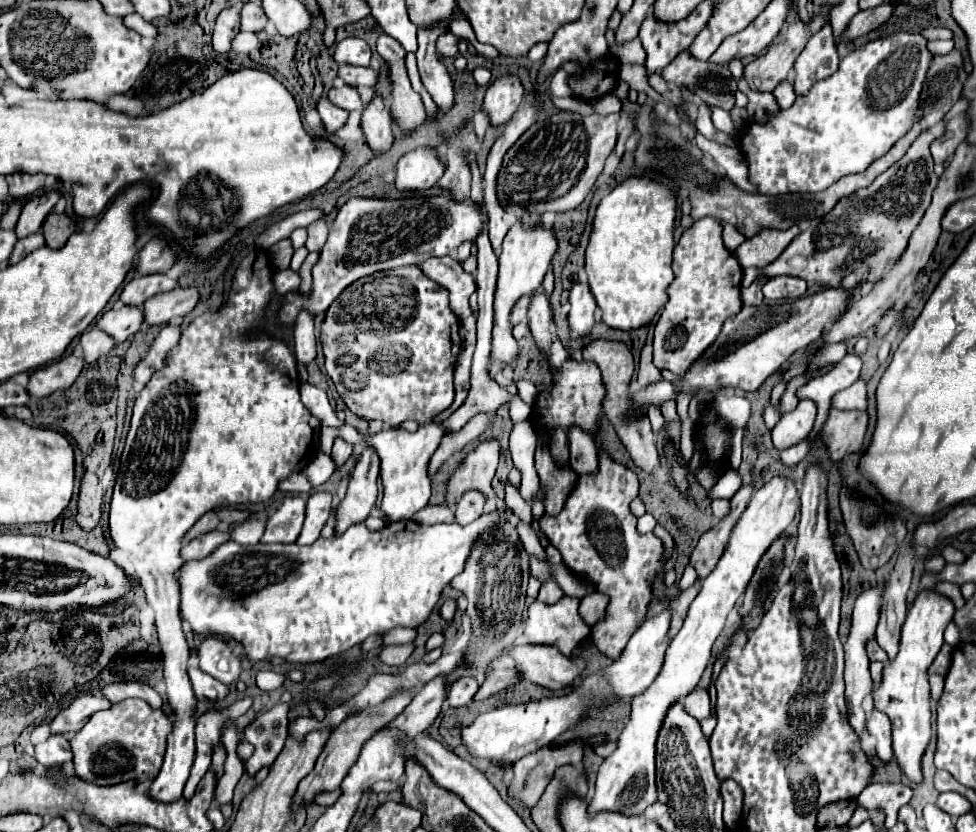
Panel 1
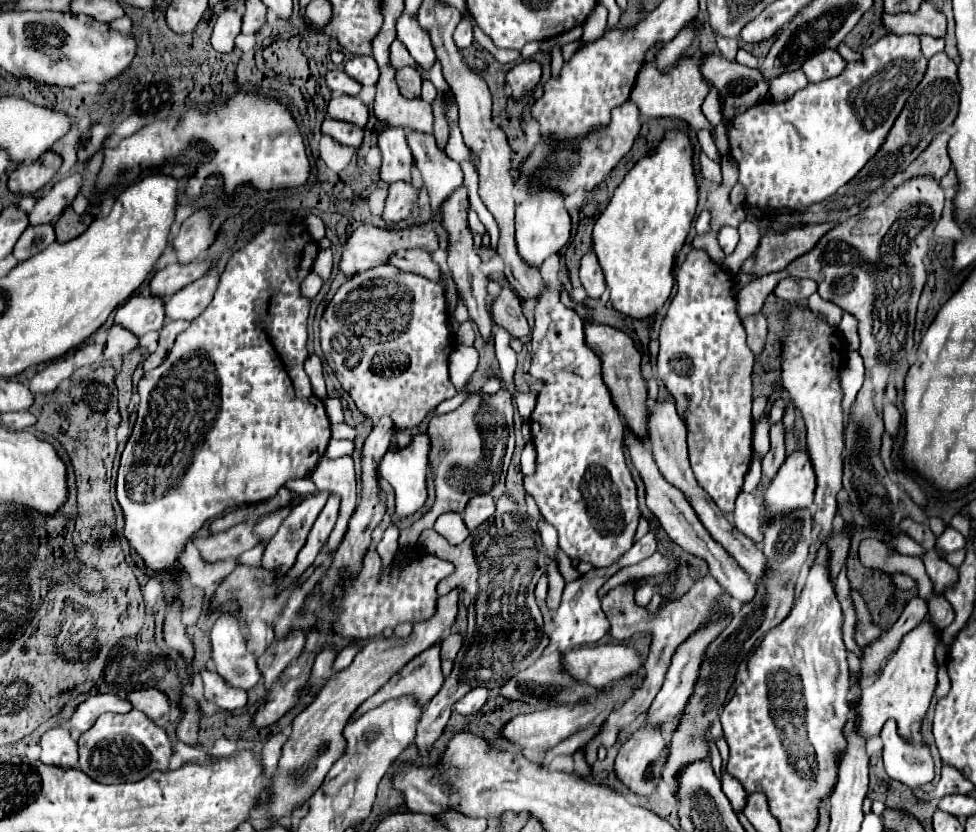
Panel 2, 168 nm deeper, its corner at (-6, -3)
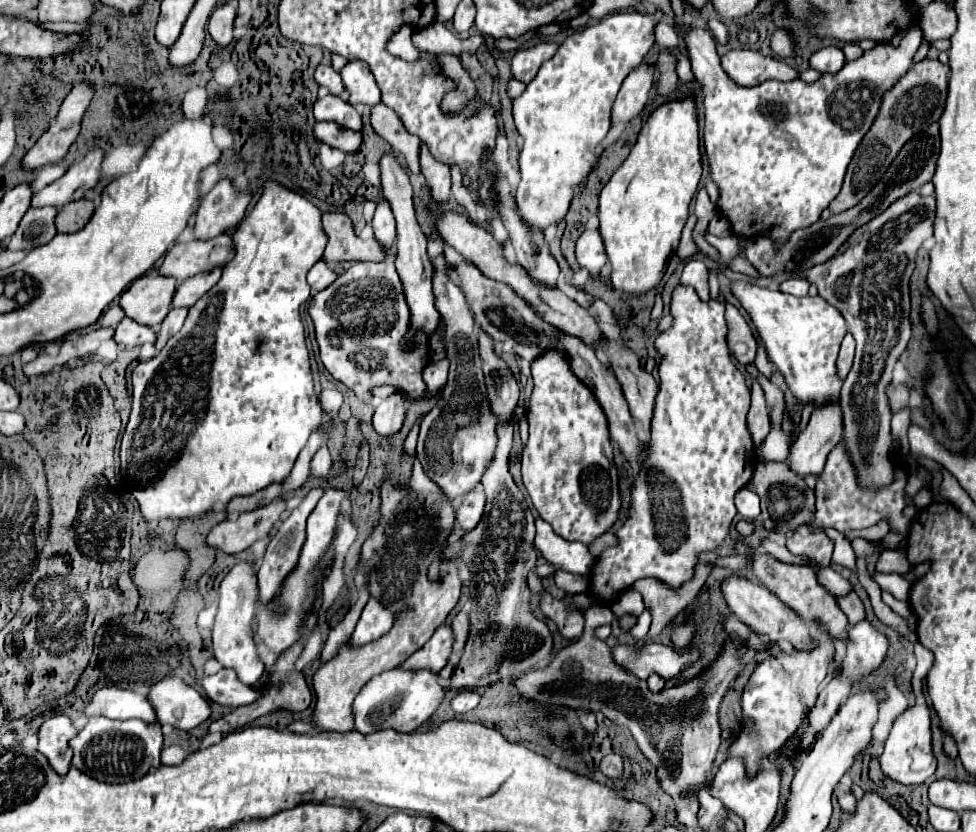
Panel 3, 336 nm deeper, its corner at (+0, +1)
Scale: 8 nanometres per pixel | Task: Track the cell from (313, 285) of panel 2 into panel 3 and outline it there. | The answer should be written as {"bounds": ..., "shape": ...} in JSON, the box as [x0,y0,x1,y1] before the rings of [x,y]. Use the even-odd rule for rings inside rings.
{"bounds":[308,261,336,293],"shape":[[[318,261],[318,263],[308,271],[308,285],[312,287],[314,293],[326,289],[334,279],[336,279],[336,273],[334,273],[324,261]]]}

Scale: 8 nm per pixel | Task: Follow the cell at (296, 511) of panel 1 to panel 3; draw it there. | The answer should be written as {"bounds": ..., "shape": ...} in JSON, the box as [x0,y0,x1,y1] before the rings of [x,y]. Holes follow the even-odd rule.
{"bounds":[256,489,324,605],"shape":[[[310,489],[308,495],[304,497],[304,501],[280,523],[280,527],[278,527],[276,533],[274,533],[274,537],[270,539],[270,543],[268,543],[268,547],[266,547],[266,553],[264,553],[264,559],[262,559],[262,565],[260,565],[260,571],[258,571],[258,575],[256,575],[256,577],[258,577],[258,591],[260,591],[260,601],[262,601],[262,605],[268,605],[268,603],[278,595],[282,581],[284,581],[286,575],[294,569],[294,565],[296,565],[296,561],[298,561],[298,555],[300,555],[300,547],[302,547],[302,543],[304,543],[304,539],[306,539],[306,533],[304,533],[304,529],[306,529],[306,519],[308,519],[308,515],[312,513],[312,509],[316,507],[316,503],[318,503],[318,499],[322,497],[322,493],[324,493],[324,489]]]}

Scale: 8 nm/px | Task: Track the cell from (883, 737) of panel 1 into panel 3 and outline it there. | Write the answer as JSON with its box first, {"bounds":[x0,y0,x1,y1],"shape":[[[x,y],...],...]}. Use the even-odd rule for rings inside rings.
{"bounds":[880,679,936,785],"shape":[[[912,679],[912,685],[914,693],[920,693],[920,699],[916,701],[914,707],[896,717],[892,731],[886,739],[884,753],[880,755],[880,765],[884,775],[902,785],[922,785],[936,771],[936,759],[932,753],[932,735],[930,735],[930,709],[922,695],[922,681]]]}

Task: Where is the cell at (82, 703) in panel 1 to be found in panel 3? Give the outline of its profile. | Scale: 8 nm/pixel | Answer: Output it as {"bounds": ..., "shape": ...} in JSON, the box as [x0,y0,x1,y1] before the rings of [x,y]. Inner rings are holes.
{"bounds":[84,687,156,723],"shape":[[[102,687],[94,693],[90,703],[84,707],[86,717],[112,717],[112,719],[142,719],[146,723],[156,723],[156,713],[146,701],[144,695],[132,693],[128,689],[116,689],[116,687]]]}

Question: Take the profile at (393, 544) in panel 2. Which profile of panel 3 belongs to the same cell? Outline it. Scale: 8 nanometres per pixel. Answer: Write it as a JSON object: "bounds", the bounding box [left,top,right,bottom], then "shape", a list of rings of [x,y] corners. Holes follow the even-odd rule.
{"bounds":[350,597,394,647],"shape":[[[370,597],[356,623],[356,629],[350,637],[350,645],[360,647],[360,645],[366,645],[366,643],[382,637],[384,633],[388,633],[392,623],[394,623],[394,613],[388,607],[384,607],[384,603],[380,599]]]}

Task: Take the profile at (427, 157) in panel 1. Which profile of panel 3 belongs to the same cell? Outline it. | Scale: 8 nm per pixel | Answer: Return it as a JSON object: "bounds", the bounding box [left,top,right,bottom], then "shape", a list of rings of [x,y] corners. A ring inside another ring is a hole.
{"bounds":[372,199,396,247],"shape":[[[386,199],[378,201],[374,219],[372,219],[372,229],[374,229],[374,237],[386,247],[392,247],[394,235],[396,235],[396,223],[394,223],[394,215],[390,209],[390,203]]]}

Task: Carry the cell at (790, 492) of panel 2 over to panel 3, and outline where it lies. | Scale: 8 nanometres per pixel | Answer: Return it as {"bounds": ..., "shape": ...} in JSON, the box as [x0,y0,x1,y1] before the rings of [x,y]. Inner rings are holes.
{"bounds":[788,405,842,479],"shape":[[[834,405],[834,409],[814,409],[806,429],[796,437],[794,445],[790,447],[790,455],[788,455],[790,471],[800,475],[802,479],[806,475],[818,477],[822,473],[822,469],[824,469],[828,453],[836,447],[836,443],[840,439],[842,439],[842,413],[840,413],[838,405]]]}

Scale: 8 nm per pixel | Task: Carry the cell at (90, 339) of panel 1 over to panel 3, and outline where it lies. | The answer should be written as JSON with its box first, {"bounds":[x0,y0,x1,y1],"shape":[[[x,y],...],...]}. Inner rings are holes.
{"bounds":[114,317,156,347],"shape":[[[124,317],[124,319],[118,323],[118,327],[116,327],[114,341],[116,341],[120,347],[138,347],[138,345],[142,345],[142,343],[154,343],[154,341],[156,341],[156,335],[154,335],[148,327],[136,323],[134,319]]]}

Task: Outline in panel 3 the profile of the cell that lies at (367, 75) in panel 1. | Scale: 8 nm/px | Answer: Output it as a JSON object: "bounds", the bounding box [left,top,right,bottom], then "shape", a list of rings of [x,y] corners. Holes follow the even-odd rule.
{"bounds":[316,65,344,95],"shape":[[[318,65],[316,69],[316,81],[318,85],[326,87],[332,95],[344,95],[344,85],[342,85],[342,79],[340,79],[340,73],[334,71],[332,67],[326,67],[326,65]]]}

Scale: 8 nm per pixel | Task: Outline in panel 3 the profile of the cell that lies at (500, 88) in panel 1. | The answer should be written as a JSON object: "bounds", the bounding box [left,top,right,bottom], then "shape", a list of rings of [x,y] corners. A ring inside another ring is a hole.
{"bounds":[510,43,558,83],"shape":[[[538,43],[530,49],[518,49],[510,61],[512,77],[522,83],[530,83],[536,77],[540,65],[548,61],[556,53],[556,49],[558,45],[554,43]]]}

